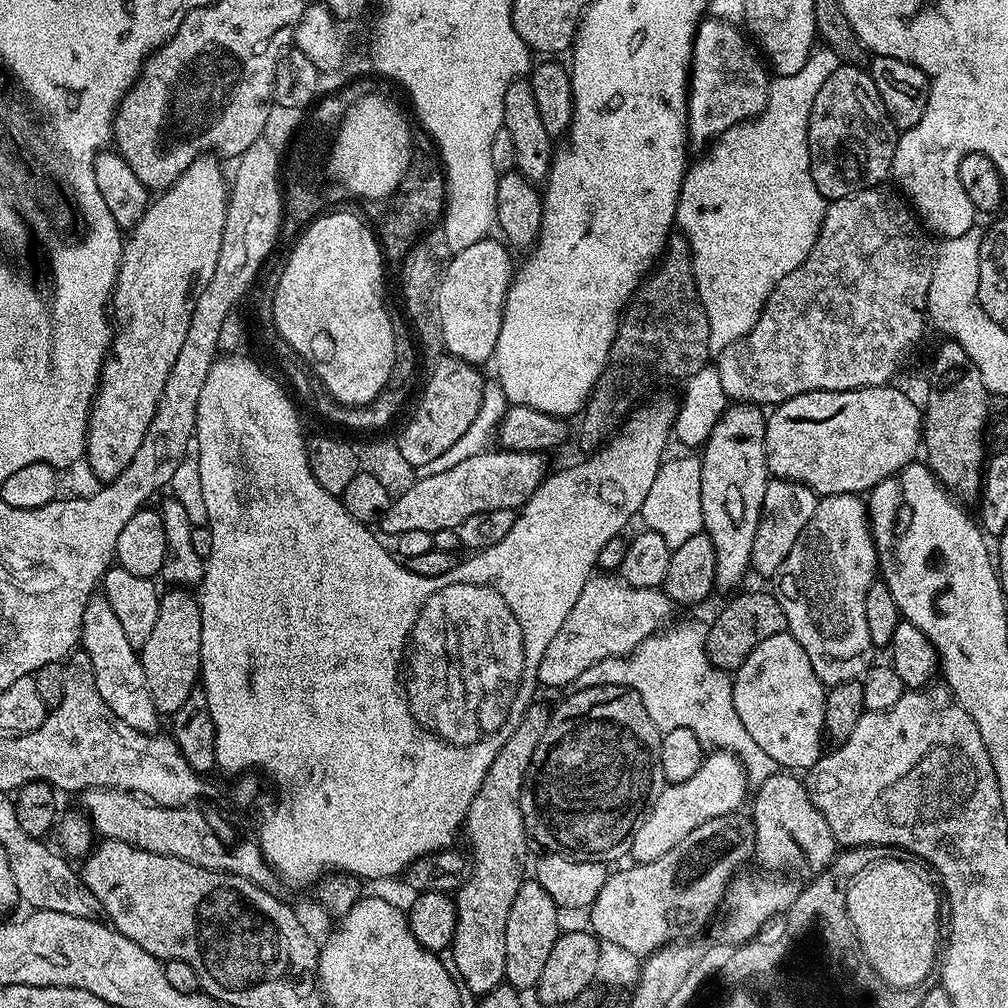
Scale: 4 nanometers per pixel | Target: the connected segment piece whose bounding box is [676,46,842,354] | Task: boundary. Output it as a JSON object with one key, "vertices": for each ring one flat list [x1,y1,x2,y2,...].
{"vertices":[[820,46,806,58,806,66,802,66,798,74,776,76,768,85,768,101,760,115,720,133,711,141,709,152,697,164,695,161,684,175,676,203,676,224,692,251,692,269,704,313,710,322,708,346,713,353,720,353,752,329,774,286,806,262,806,254,810,254,818,238,826,201,810,174,808,119,818,90,822,90,826,78,830,78,841,63,829,48]]}

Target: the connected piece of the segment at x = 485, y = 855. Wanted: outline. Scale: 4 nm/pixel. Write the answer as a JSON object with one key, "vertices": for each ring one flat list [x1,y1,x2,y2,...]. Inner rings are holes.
{"vertices":[[534,702,526,710,518,730,506,738,502,750,474,798,466,817,466,833,472,843,470,852,470,875,456,889,456,929,452,939,450,955,456,963,455,975,470,986,472,996,479,998,498,985,505,983,506,970,506,918,510,906,518,895,518,886,526,879,524,863,528,860,530,837,524,831,524,819,520,809,520,791,524,789,524,779,534,750,546,734,549,709,540,702]]}

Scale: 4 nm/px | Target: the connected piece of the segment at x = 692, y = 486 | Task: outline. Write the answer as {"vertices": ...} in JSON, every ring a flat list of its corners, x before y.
{"vertices":[[676,456,665,459,654,477,654,483,646,493,646,502,642,502,638,513,644,519,643,527,654,534,662,534,666,546,672,549,682,546,694,534,704,531,702,522,702,466,700,456]]}

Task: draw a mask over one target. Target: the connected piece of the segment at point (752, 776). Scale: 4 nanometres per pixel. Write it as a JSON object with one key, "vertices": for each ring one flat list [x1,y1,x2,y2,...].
{"vertices":[[676,624,665,627,656,635,646,638,633,652,626,656,607,656,602,662,594,662,594,666,582,670,576,679,576,688,589,688,599,684,621,684,632,688,638,694,642,706,646,706,646,714,654,722,654,726,661,730,669,728,685,728,694,730,698,734,700,743,708,750,723,750,732,752,742,762,744,773,748,775,749,785,759,786,766,782,766,778,773,776,778,771,778,765,754,738,750,738,746,726,742,726,742,718,738,718,738,710,734,710,732,697,732,676,727,672,715,668,706,654,706,638,708,637,708,624]]}

